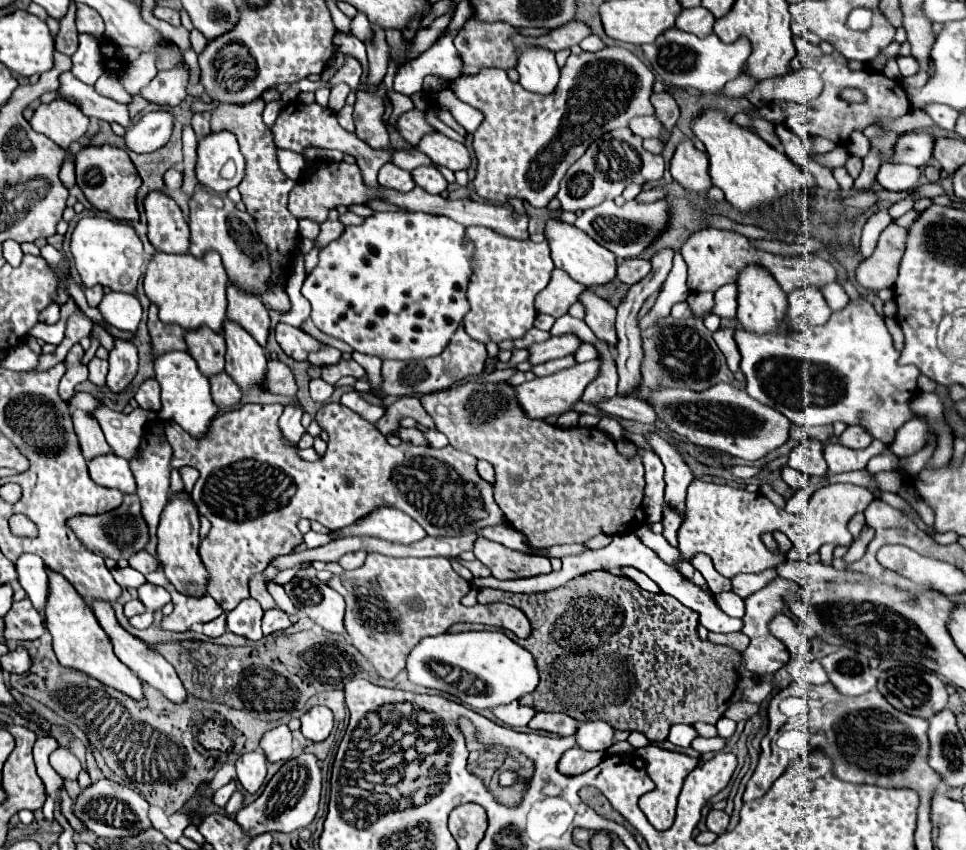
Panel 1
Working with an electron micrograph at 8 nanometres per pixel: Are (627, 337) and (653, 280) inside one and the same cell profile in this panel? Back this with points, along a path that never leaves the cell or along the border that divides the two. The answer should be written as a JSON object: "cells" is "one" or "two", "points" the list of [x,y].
{"cells":"one","points":[[634,311]]}

